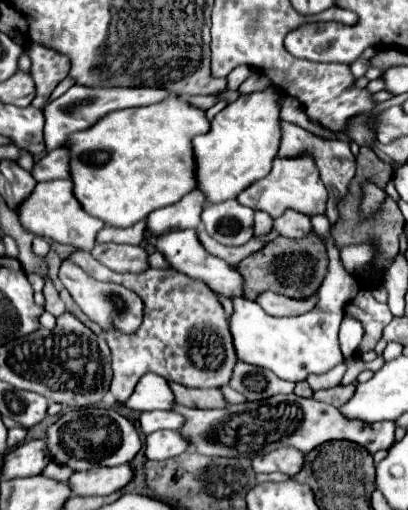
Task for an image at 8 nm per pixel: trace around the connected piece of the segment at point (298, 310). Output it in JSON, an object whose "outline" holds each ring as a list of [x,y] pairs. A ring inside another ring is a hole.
{"outline":[[[264,292],[258,294],[256,302],[262,306],[262,310],[266,310],[266,314],[270,316],[300,316],[308,310],[314,308],[318,298],[308,298],[308,300],[294,300],[294,298],[286,298],[274,292]]]}

